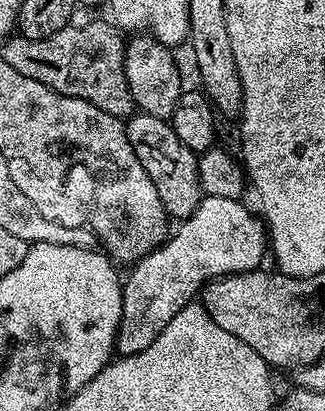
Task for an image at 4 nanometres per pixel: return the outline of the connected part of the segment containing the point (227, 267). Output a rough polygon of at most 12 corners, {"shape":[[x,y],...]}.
{"shape":[[201,197],[122,284],[134,355],[214,279],[257,270],[265,223]]}

